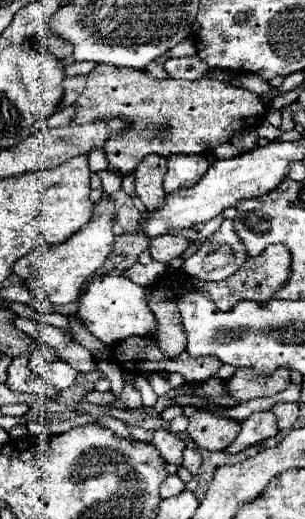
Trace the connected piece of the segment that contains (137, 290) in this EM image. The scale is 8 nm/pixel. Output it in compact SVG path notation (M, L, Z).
M96 274L90 278L86 288L78 296L78 316L82 318L84 326L106 346L114 346L128 336L152 336L156 332L156 318L152 310L146 306L144 290L130 282L126 276L108 276L108 274Z

